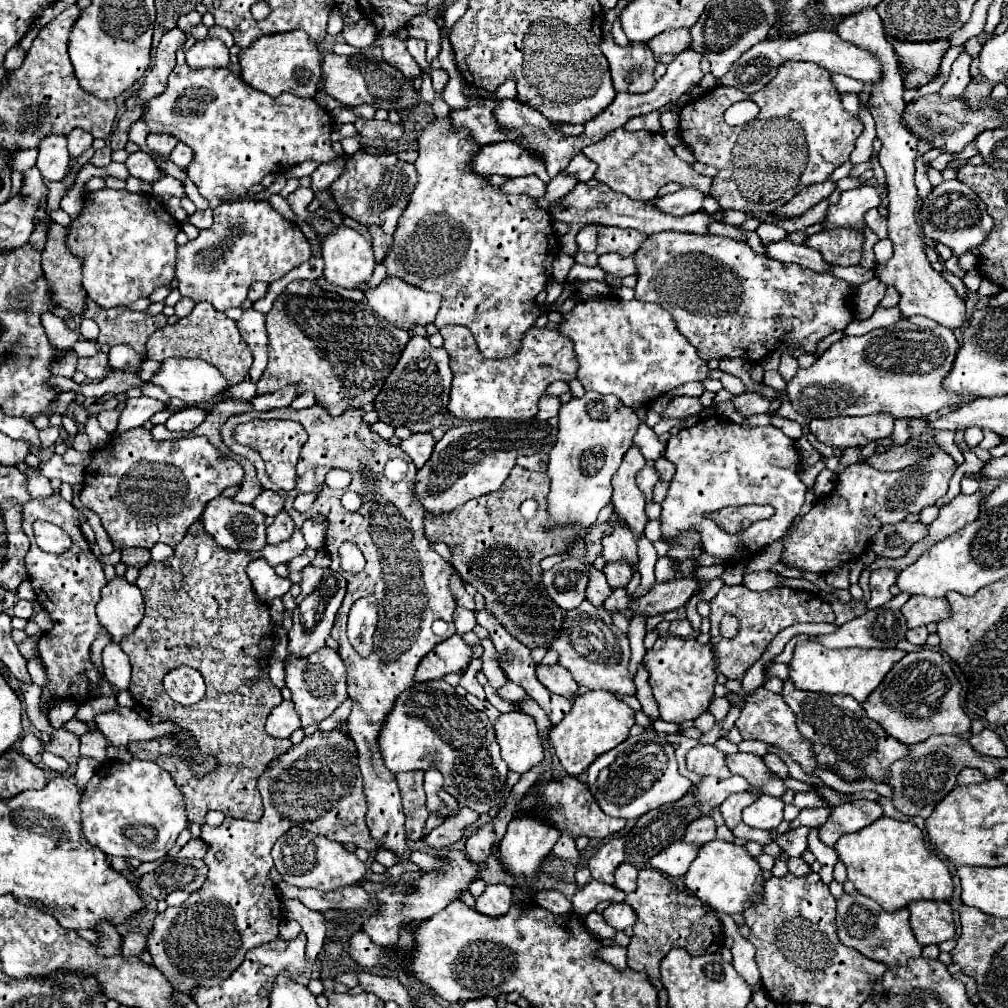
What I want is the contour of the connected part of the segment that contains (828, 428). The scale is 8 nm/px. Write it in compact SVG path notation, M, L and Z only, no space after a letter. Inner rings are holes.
M872 414L862 418L826 418L810 420L810 432L818 442L846 450L846 448L864 448L870 442L888 438L894 430L894 420L884 414Z

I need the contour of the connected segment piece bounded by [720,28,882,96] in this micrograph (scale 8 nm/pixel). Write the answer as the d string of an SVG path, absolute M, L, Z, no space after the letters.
M818 28L818 30L810 30L802 36L780 36L780 38L762 40L760 44L752 46L748 52L744 52L736 64L732 64L732 68L726 72L726 76L720 78L720 84L736 86L748 96L756 94L778 74L778 68L788 60L812 62L812 64L826 68L828 72L844 74L844 76L862 80L864 84L872 84L872 82L880 80L880 76L882 76L882 66L880 66L880 62L876 62L876 58L870 52L864 52L862 48L854 48L854 44L840 40L840 36L836 32Z

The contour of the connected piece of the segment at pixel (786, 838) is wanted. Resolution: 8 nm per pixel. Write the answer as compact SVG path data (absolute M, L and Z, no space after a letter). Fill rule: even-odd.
M798 826L798 828L784 832L784 834L772 830L770 836L772 836L772 842L776 842L784 850L784 854L794 858L794 856L800 856L808 848L808 832L810 832L810 828Z

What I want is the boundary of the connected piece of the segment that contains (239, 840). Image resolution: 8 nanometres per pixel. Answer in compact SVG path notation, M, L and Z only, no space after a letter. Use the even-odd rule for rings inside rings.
M316 732L306 736L300 744L294 744L284 756L276 756L268 768L258 778L258 790L264 802L264 816L258 822L224 818L222 826L212 828L208 824L202 826L202 842L208 846L204 862L210 868L204 886L190 894L190 898L178 908L166 908L154 920L154 928L148 936L148 952L154 958L154 966L166 976L166 980L180 992L190 994L196 986L212 986L220 984L228 978L244 960L244 952L248 948L256 948L256 944L266 944L268 940L278 938L278 926L282 922L282 902L276 892L276 884L270 880L270 868L274 866L270 850L274 842L288 832L292 826L302 826L308 832L322 834L336 842L352 842L358 848L368 852L378 850L380 842L370 836L366 824L366 798L362 790L362 772L358 768L358 752L354 740L342 732ZM216 852L222 852L222 862L216 860Z

